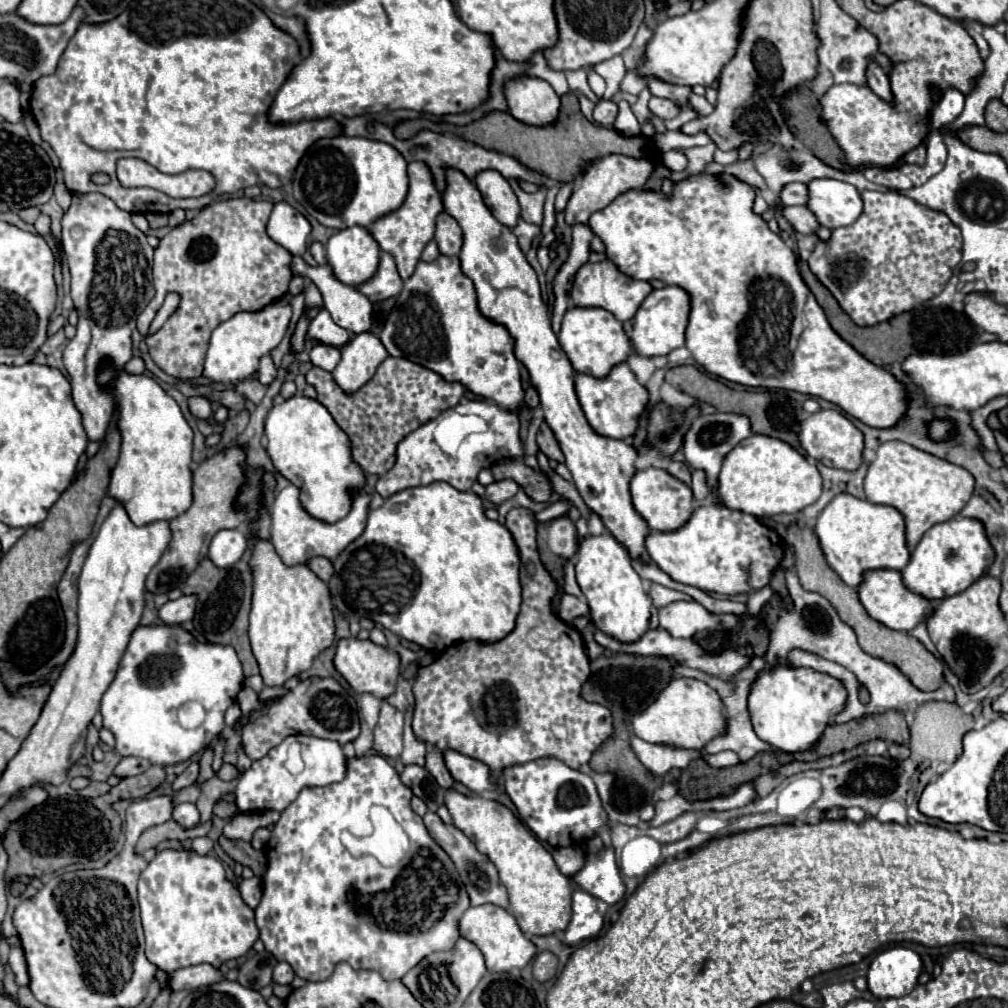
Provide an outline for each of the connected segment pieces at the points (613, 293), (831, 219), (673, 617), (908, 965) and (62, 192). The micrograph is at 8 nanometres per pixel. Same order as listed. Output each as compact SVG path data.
M598 261L598 263L586 263L576 273L576 281L572 285L572 305L578 307L602 307L610 311L618 321L628 321L636 313L636 307L646 299L646 295L652 291L650 283L628 279L624 273L620 273L614 263L610 261Z
M814 179L808 189L808 207L828 229L852 225L862 213L862 197L850 183L838 179Z
M674 601L660 611L660 627L672 637L694 637L700 631L732 631L738 625L734 615L716 615L696 601Z
M890 947L880 951L868 969L868 989L880 997L904 997L916 985L922 973L922 959L908 947Z
M58 169L58 177L56 177L56 189L54 189L54 197L58 201L58 205L62 207L62 211L66 211L70 207L70 191L62 185L62 171Z

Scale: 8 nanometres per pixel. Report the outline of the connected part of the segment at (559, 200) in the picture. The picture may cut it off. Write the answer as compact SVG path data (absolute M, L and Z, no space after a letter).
M568 181L568 183L564 183L564 185L560 187L560 191L558 191L558 195L556 195L556 211L562 211L562 209L566 207L568 199L570 199L570 195L572 195L574 185L576 185L574 181Z

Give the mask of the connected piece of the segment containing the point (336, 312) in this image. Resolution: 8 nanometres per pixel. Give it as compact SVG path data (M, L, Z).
M294 255L292 257L292 275L300 275L300 277L308 277L310 281L314 281L318 285L318 289L322 291L322 297L324 297L324 309L332 315L332 319L344 327L346 331L354 333L354 335L360 335L360 333L366 333L370 331L372 327L372 303L368 301L368 297L364 297L362 293L358 293L356 289L352 289L350 285L344 285L340 283L334 275L332 275L332 269L326 265L326 267L312 267L304 261L304 257L300 255Z

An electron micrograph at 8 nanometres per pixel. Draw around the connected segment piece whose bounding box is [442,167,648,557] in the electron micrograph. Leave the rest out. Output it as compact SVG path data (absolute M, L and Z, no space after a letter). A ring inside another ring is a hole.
M446 169L446 189L442 193L442 203L444 211L462 227L462 251L458 255L460 269L474 283L478 311L486 319L506 327L512 335L516 359L528 369L530 383L540 397L544 421L560 443L560 449L566 457L566 467L572 473L578 493L582 495L584 503L602 517L604 527L616 537L616 541L620 541L632 557L638 557L644 551L644 535L648 535L648 525L634 511L628 489L630 479L636 473L636 449L624 445L624 441L596 435L588 425L574 391L574 369L550 327L550 313L548 305L542 301L536 271L526 261L512 229L502 225L490 213L474 181L458 169Z

